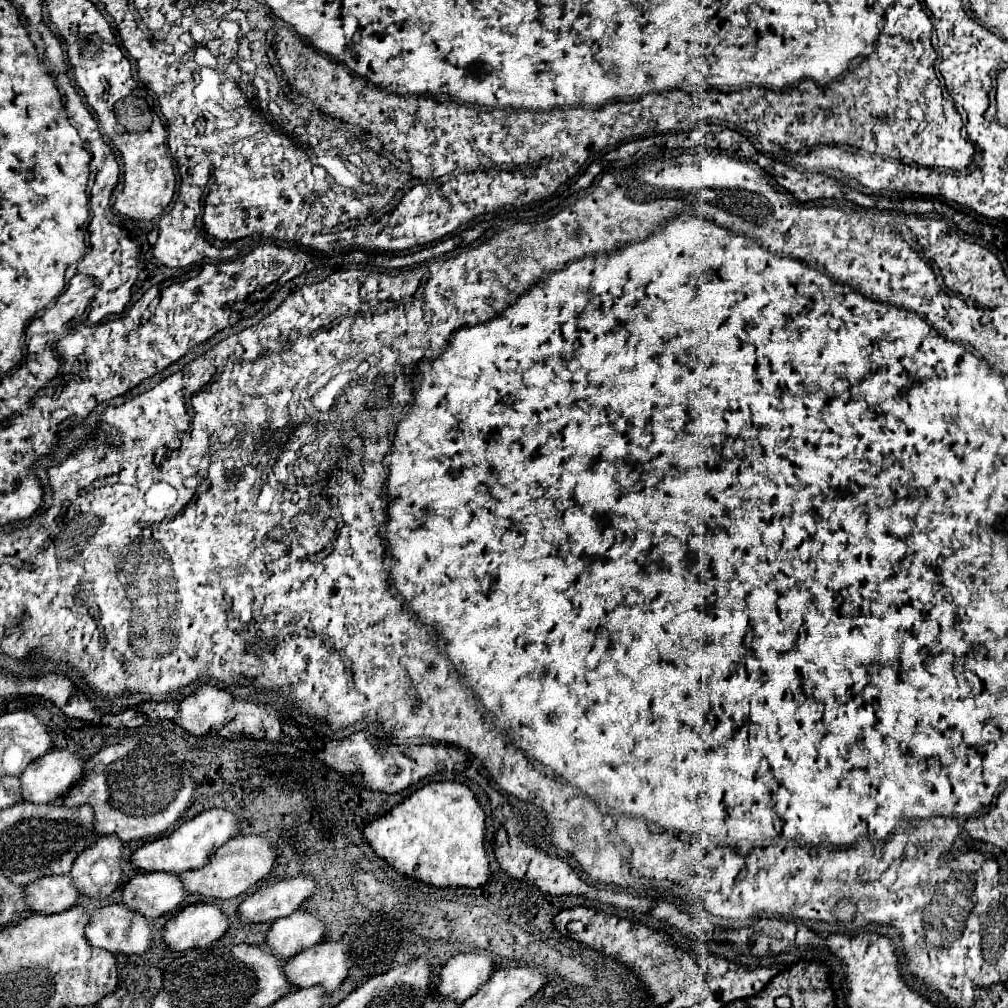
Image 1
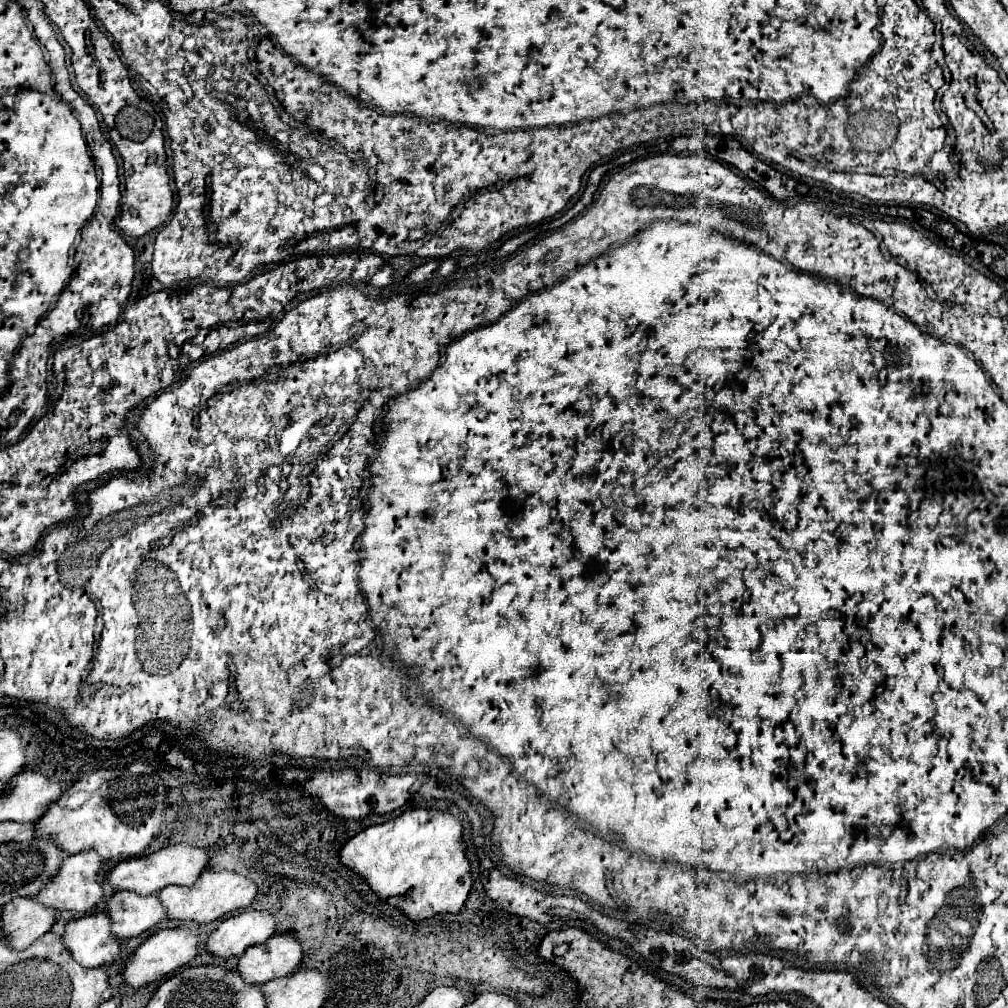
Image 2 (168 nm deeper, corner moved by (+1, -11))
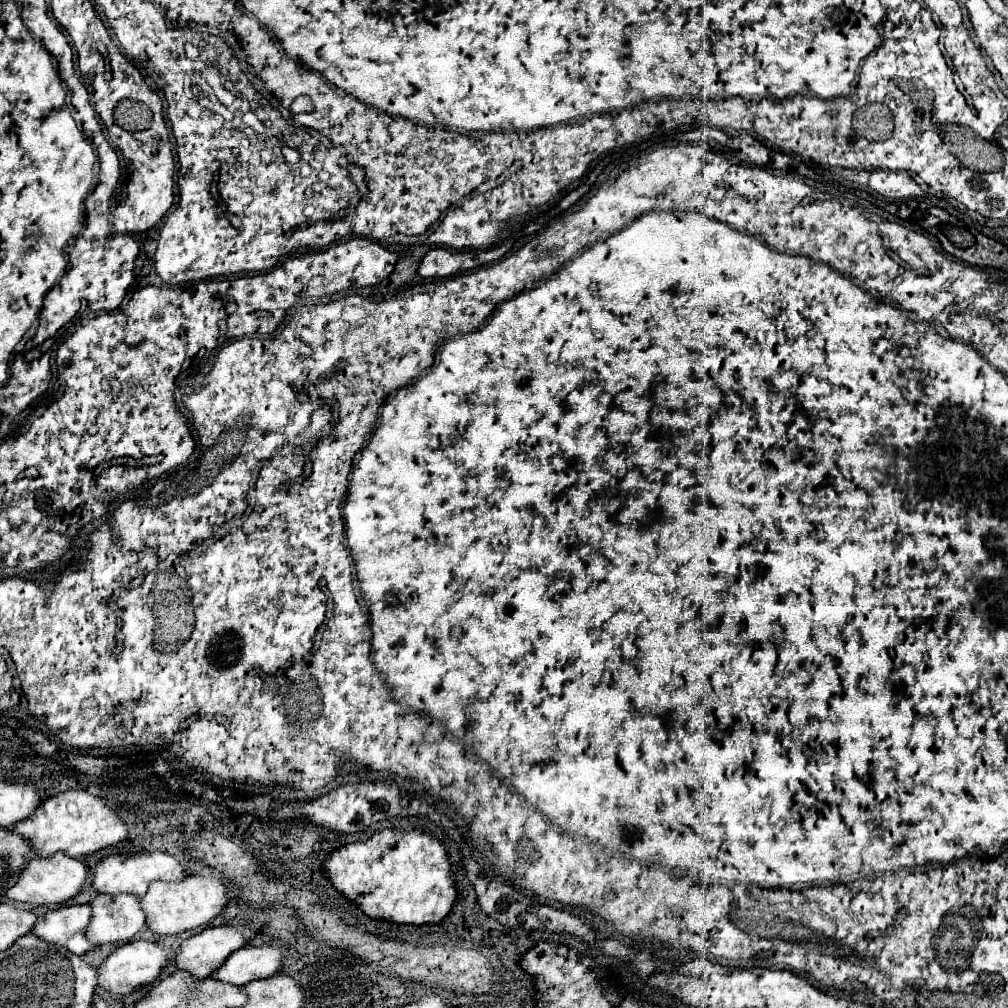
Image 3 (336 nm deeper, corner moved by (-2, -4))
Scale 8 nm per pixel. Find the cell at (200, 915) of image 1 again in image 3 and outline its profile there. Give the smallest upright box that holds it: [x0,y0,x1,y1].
[99,940,169,994]

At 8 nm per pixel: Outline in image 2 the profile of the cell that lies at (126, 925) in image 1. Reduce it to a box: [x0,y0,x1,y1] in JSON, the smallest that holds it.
[62,913,120,967]

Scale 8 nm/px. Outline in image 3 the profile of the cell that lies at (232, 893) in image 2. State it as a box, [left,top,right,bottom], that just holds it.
[141,876,231,934]

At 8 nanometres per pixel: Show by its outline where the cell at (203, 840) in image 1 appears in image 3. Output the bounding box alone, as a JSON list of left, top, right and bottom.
[93,852,187,896]

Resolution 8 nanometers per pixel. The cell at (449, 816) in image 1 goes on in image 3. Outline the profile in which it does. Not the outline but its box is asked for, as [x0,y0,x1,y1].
[323,828,457,924]

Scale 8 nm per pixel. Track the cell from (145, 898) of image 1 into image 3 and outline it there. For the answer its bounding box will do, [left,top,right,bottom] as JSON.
[89,894,145,944]

